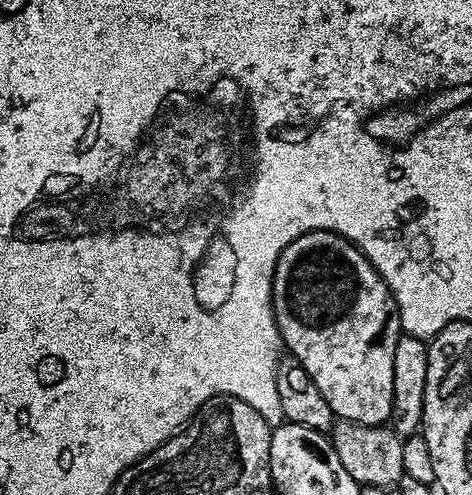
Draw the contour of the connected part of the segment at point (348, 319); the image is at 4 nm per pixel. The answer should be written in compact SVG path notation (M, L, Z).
M313 229L296 239L292 239L292 243L288 243L288 247L284 247L280 251L278 262L274 268L272 307L274 308L276 327L282 336L283 346L288 350L289 356L296 358L304 367L304 371L308 371L308 375L312 375L312 383L316 383L316 387L320 387L320 395L324 395L328 407L332 407L335 418L344 421L355 421L358 425L386 425L391 420L393 359L395 358L396 345L400 336L400 321L395 316L396 306L389 287L384 283L384 279L380 276L378 270L372 267L372 263L353 243L348 239L344 239L338 233L332 232L331 229Z

